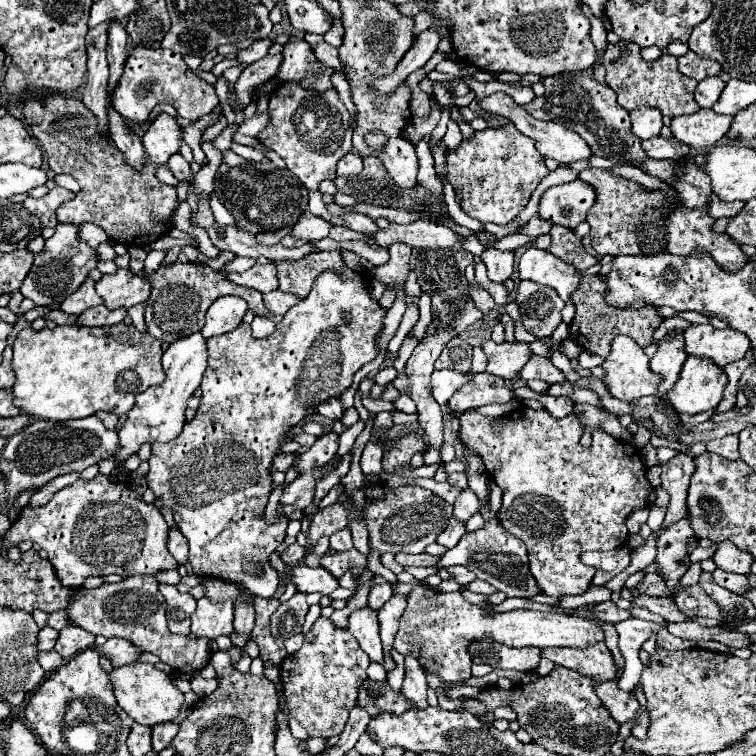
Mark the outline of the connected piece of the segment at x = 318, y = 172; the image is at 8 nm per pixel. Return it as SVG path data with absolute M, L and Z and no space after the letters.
M283 82L269 98L269 116L271 120L265 130L257 134L257 140L277 152L285 160L287 170L291 170L309 190L317 190L321 180L335 178L335 166L349 154L353 136L349 112L341 104L335 88L317 94L305 92L305 88L297 88L297 84Z

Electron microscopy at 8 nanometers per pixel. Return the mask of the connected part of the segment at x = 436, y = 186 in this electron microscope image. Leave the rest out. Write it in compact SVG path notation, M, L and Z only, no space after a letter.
M421 140L417 146L417 156L419 156L419 186L435 192L435 194L441 194L443 192L443 184L439 184L437 176L435 176L435 168L433 168L433 156L431 156L431 150L429 150L429 144L427 140Z

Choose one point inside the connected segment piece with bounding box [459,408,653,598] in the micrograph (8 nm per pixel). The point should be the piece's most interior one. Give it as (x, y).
(561, 499)

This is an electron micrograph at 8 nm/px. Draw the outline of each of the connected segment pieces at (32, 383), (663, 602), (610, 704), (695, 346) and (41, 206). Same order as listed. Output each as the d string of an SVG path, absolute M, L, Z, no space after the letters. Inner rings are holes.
M125 322L105 328L57 326L55 330L43 328L41 332L25 328L13 344L13 370L17 376L13 386L13 404L25 414L41 420L63 422L71 418L87 418L99 410L121 416L133 408L135 394L161 384L161 356L163 350L157 338L153 338L151 334L143 334L135 326Z
M635 596L635 606L645 606L647 610L659 614L665 622L685 622L687 616L677 608L673 598L655 598L655 596Z
M617 680L613 682L605 682L605 684L597 684L593 682L593 686L597 688L597 696L601 696L603 704L607 706L607 710L611 712L611 716L615 718L617 724L625 724L631 718L635 718L635 714L639 712L639 702L635 700L635 696L631 696L629 692L623 692L617 688Z
M711 324L689 326L683 336L689 354L711 358L721 368L729 362L741 360L751 350L749 338L733 328L717 330Z
M55 186L45 198L27 198L23 202L25 208L29 208L33 214L37 214L43 222L43 228L55 228L57 226L57 208L67 202L67 200L73 200L75 194L71 190L65 190L61 186Z

